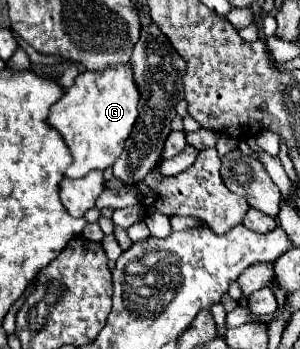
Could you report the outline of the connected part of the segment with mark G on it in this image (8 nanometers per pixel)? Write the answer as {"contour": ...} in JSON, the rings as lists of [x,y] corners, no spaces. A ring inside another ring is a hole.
{"contour":[[[131,63],[107,67],[103,71],[85,71],[75,79],[75,85],[51,107],[47,123],[55,127],[73,153],[73,165],[65,177],[83,177],[91,169],[105,169],[121,155],[125,141],[139,117],[139,89],[131,75]]]}

